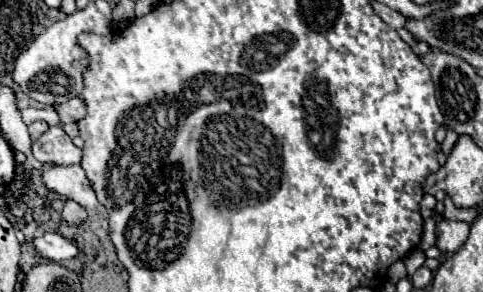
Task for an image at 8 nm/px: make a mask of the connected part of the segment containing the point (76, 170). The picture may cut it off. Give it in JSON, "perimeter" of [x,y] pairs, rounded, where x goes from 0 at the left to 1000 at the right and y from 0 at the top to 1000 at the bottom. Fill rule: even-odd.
{"perimeter":[[[164,562],[101,568],[101,575],[93,575],[85,616],[89,616],[89,637],[97,644],[97,658],[130,671],[130,678],[147,678],[147,685],[164,692],[172,712],[180,712],[184,726],[205,705],[197,658]]]}

